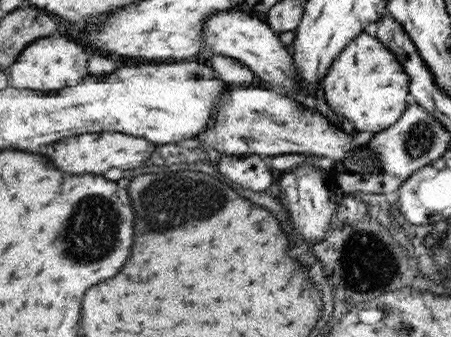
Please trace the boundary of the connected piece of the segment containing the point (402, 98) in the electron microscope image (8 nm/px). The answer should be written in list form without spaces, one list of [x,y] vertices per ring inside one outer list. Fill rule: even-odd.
[[[360,33],[348,43],[348,46],[345,46],[344,50],[341,50],[340,56],[332,63],[329,73],[322,80],[320,92],[320,103],[325,109],[335,110],[345,120],[353,122],[356,133],[371,132],[375,135],[396,124],[401,116],[404,116],[405,109],[408,108],[409,74],[405,72],[397,56],[388,47],[385,47],[379,38]]]

